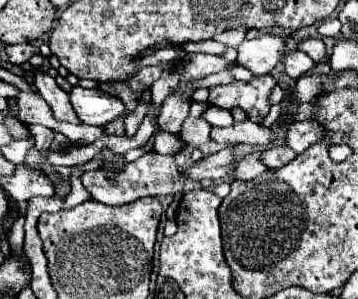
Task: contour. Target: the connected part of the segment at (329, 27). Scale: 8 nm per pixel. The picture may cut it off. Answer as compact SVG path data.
M338 18L325 20L318 28L318 32L319 34L321 34L321 28L324 28L323 31L325 32L325 34L338 38L341 34L340 32L341 26L342 26L341 22L338 20Z

